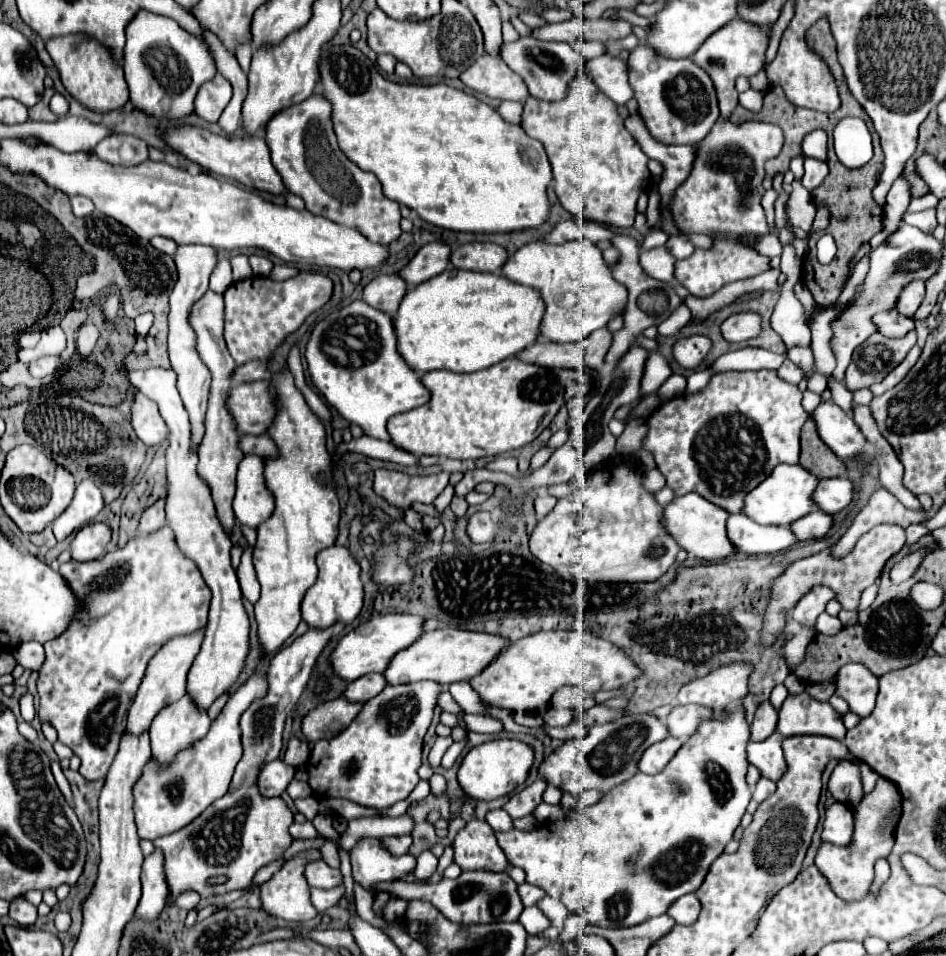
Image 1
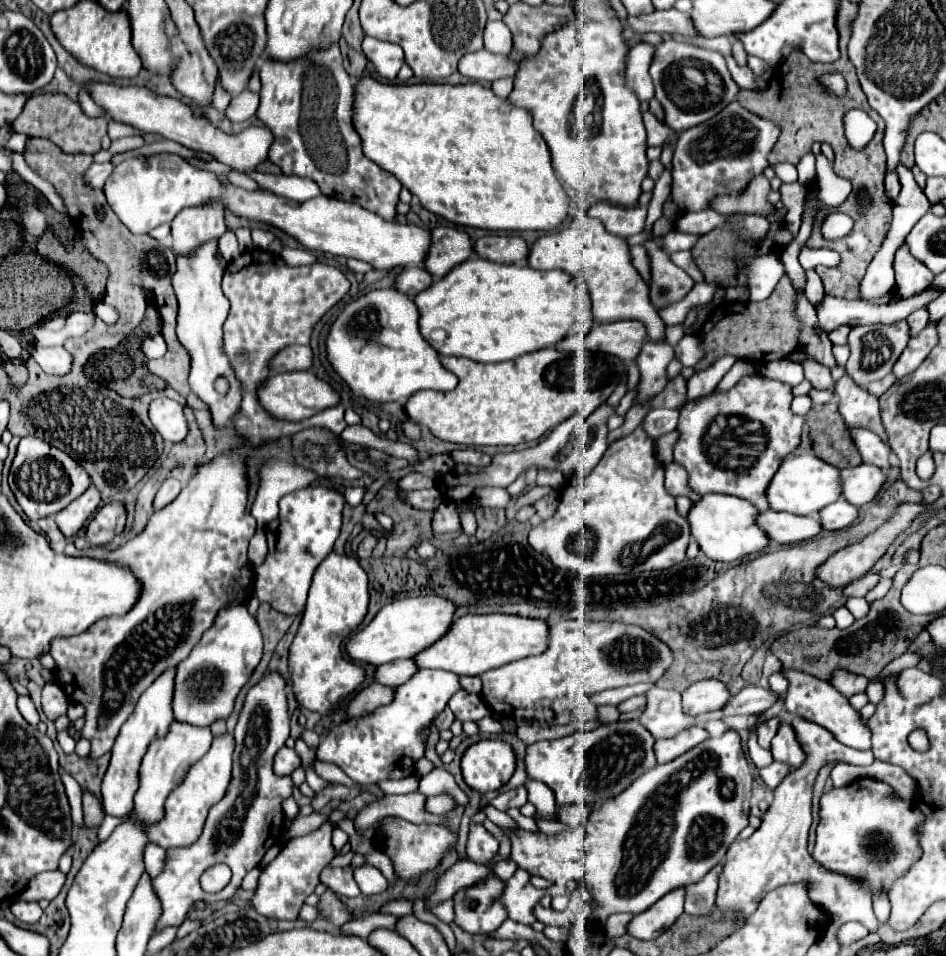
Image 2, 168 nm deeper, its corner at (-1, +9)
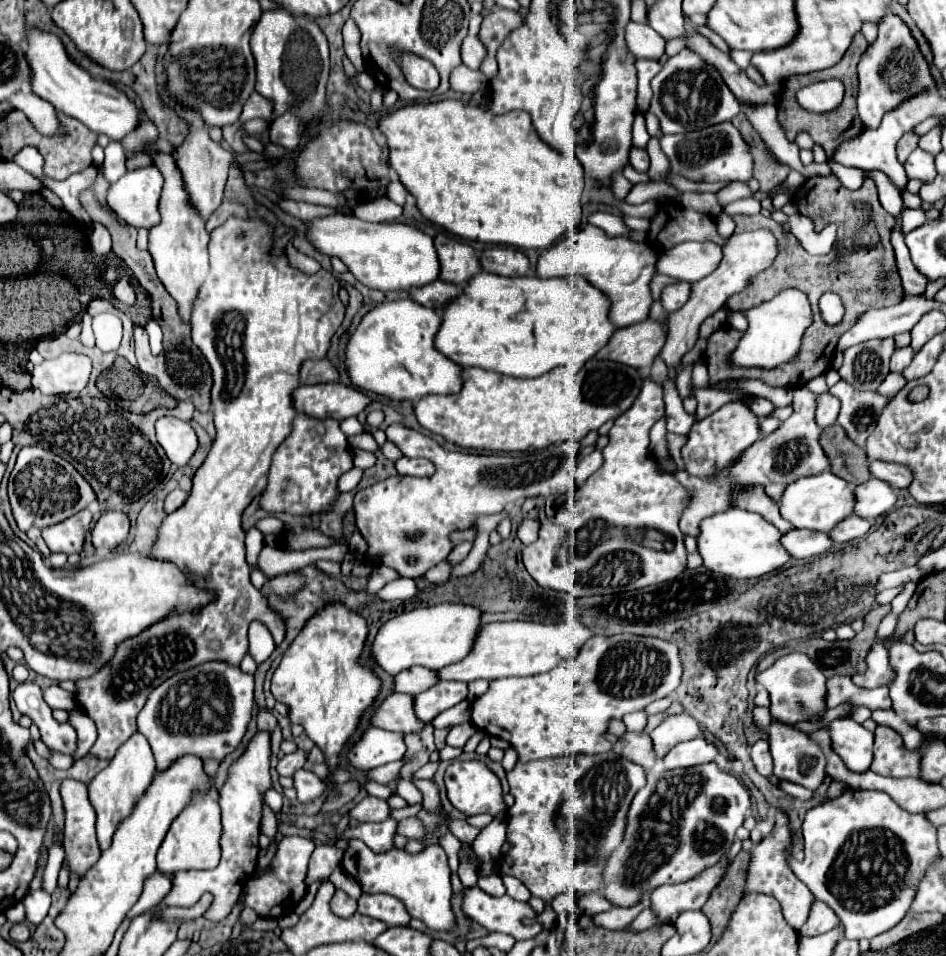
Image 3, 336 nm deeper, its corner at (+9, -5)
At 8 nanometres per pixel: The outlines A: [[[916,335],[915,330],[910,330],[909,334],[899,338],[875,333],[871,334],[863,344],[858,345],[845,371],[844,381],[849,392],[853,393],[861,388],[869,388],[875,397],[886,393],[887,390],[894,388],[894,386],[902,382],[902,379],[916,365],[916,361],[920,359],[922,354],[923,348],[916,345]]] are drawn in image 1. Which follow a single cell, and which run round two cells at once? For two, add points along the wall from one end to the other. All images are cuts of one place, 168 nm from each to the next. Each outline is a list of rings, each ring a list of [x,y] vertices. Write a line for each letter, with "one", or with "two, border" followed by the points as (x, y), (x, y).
A: two, border (915, 344), (902, 361), (870, 388)

